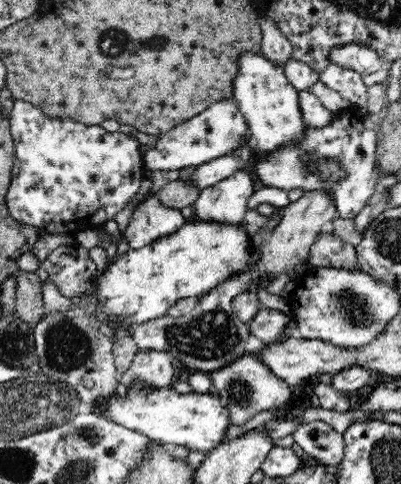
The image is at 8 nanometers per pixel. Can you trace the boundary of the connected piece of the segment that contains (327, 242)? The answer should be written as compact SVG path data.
M330 229L320 232L310 247L307 263L311 268L333 267L344 271L362 271L354 241L344 242Z

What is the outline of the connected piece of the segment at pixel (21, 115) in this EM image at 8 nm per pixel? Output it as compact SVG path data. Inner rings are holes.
M15 99L13 102L13 109L10 122L11 137L13 138L13 144L15 145L15 161L13 162L13 168L11 172L10 187L6 196L6 205L9 206L10 214L19 223L25 223L26 225L35 226L42 232L48 234L62 234L62 232L68 232L69 230L76 233L87 231L93 233L95 228L102 226L108 220L115 218L116 214L120 212L130 200L139 192L141 182L145 177L146 169L143 167L142 154L140 153L140 142L129 134L122 134L122 132L107 132L101 125L84 125L80 122L75 122L66 119L54 119L48 118L44 115L37 106Z

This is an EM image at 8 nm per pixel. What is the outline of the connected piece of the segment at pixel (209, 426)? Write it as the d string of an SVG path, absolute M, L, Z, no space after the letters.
M134 382L128 388L126 399L116 396L101 410L102 416L130 430L149 435L158 442L185 446L189 452L210 453L224 445L230 428L230 410L212 391L189 394L176 392L174 388L147 388L143 382Z

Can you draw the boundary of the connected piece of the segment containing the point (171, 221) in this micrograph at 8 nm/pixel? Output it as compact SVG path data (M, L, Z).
M158 194L136 206L131 220L124 230L130 249L137 250L168 236L188 222L181 210L162 206Z

